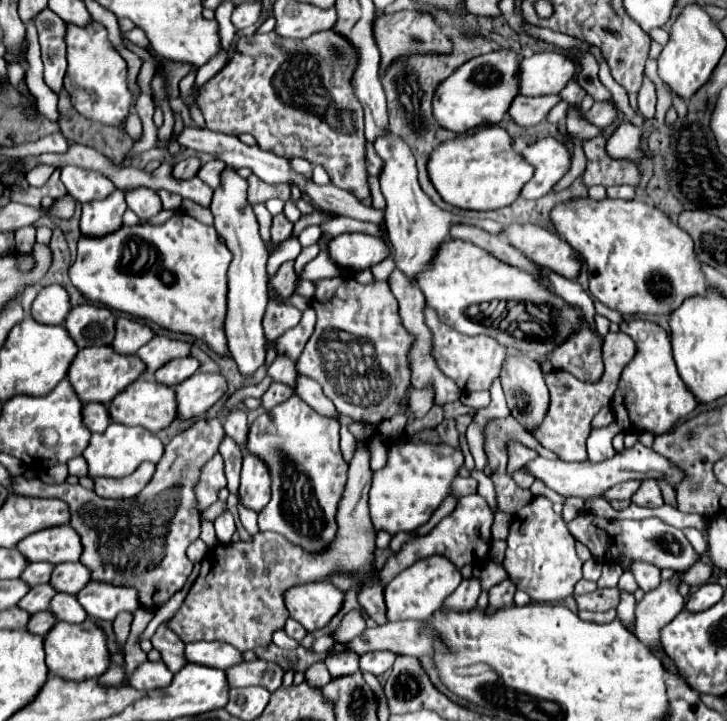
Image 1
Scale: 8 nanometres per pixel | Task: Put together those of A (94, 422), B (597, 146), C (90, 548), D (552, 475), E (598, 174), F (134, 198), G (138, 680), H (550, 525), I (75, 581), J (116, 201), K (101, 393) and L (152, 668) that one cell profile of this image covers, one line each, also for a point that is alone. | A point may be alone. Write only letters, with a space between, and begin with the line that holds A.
A
B E
C
D
F
G L
H
I
J
K

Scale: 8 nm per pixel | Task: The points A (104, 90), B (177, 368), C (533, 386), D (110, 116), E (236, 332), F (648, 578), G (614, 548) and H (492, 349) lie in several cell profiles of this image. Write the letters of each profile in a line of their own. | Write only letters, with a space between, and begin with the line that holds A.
A D
B
C
E
F
G
H

